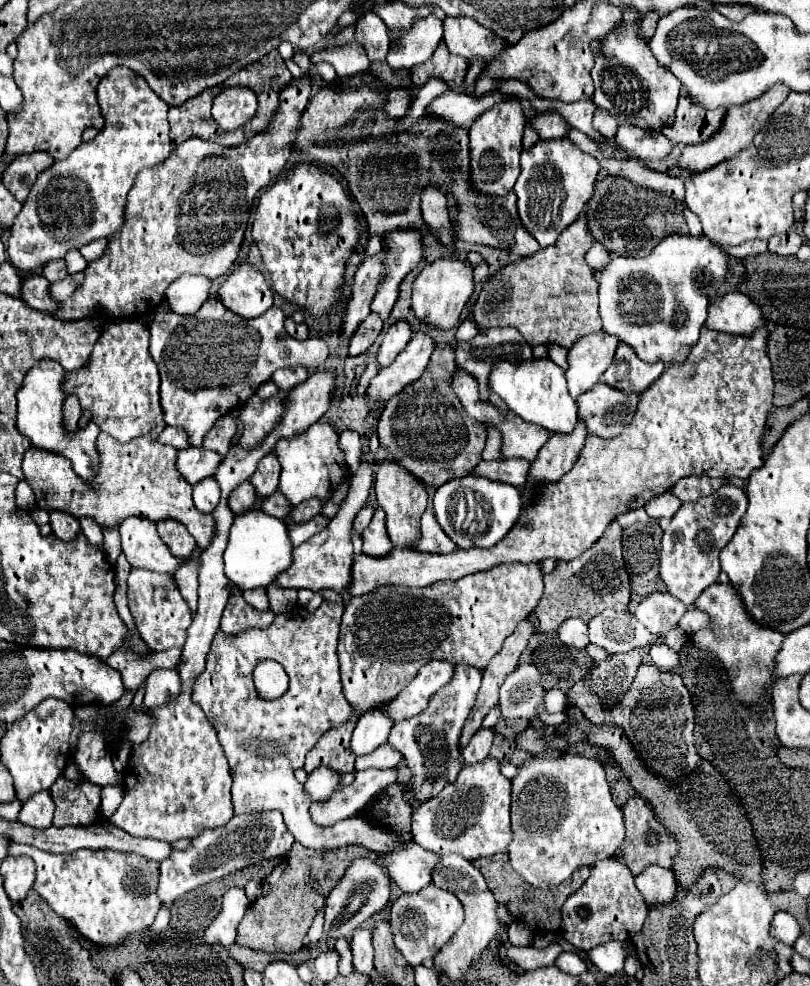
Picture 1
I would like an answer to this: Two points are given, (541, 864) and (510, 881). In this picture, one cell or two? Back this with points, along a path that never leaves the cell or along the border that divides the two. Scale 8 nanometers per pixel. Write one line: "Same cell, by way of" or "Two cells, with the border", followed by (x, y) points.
Two cells, with the border (508, 852), (513, 869), (527, 883), (542, 890), (547, 890), (564, 883), (581, 867), (587, 866), (590, 868)

